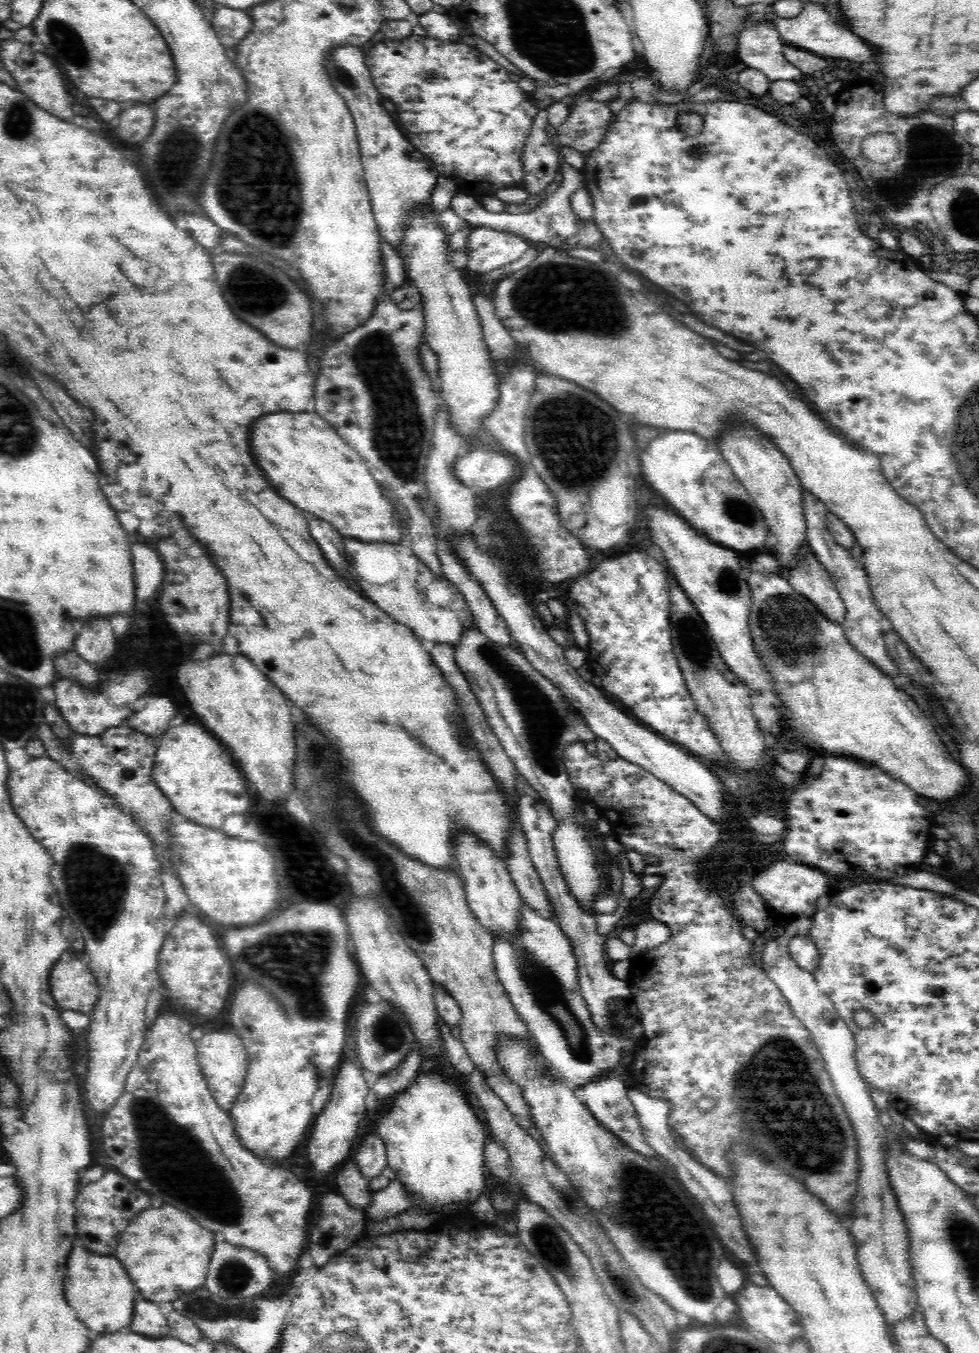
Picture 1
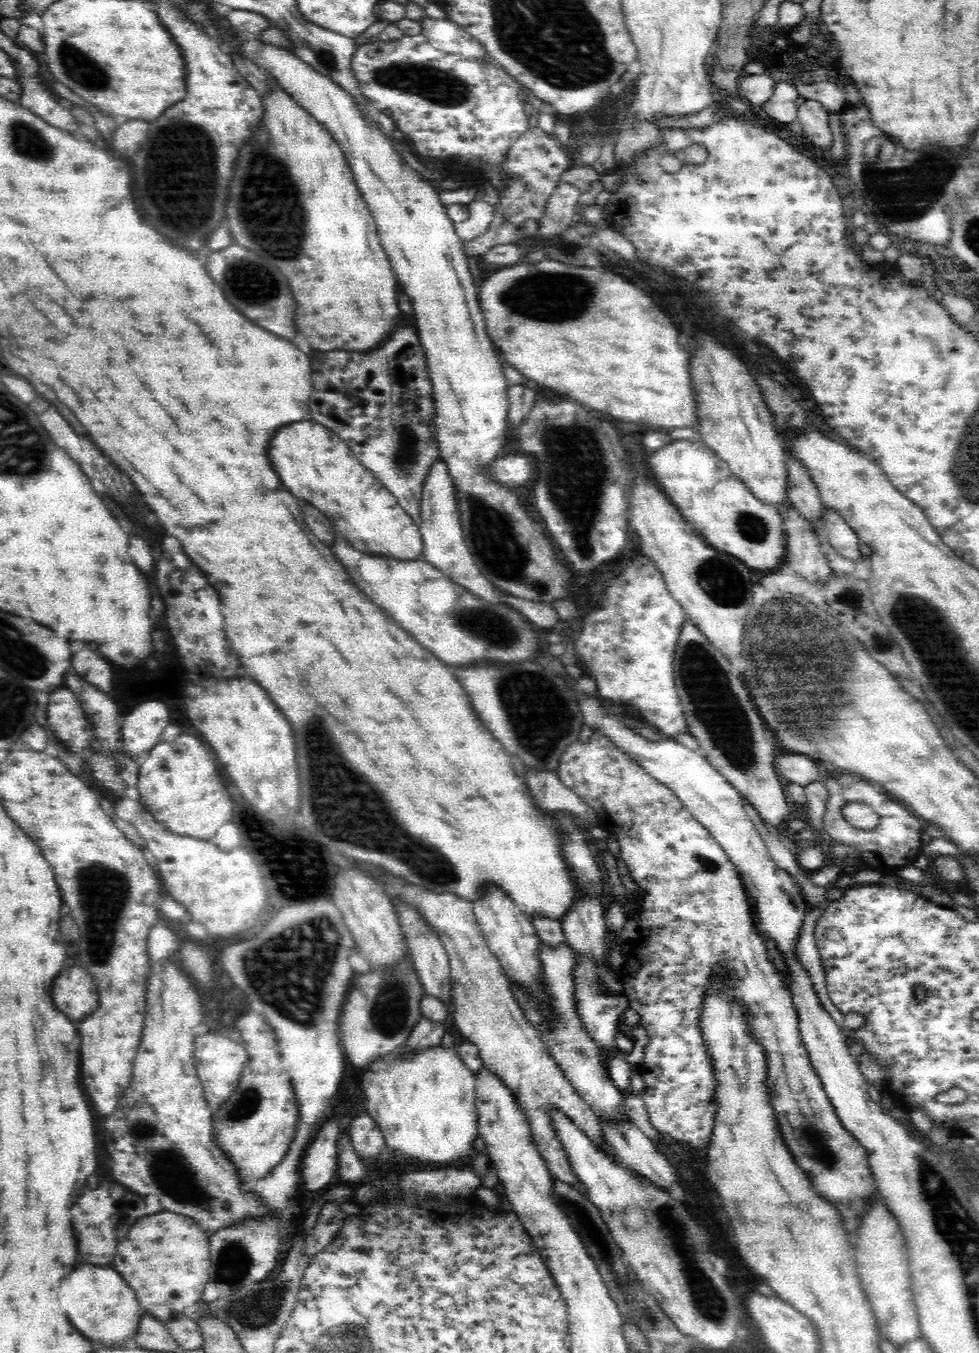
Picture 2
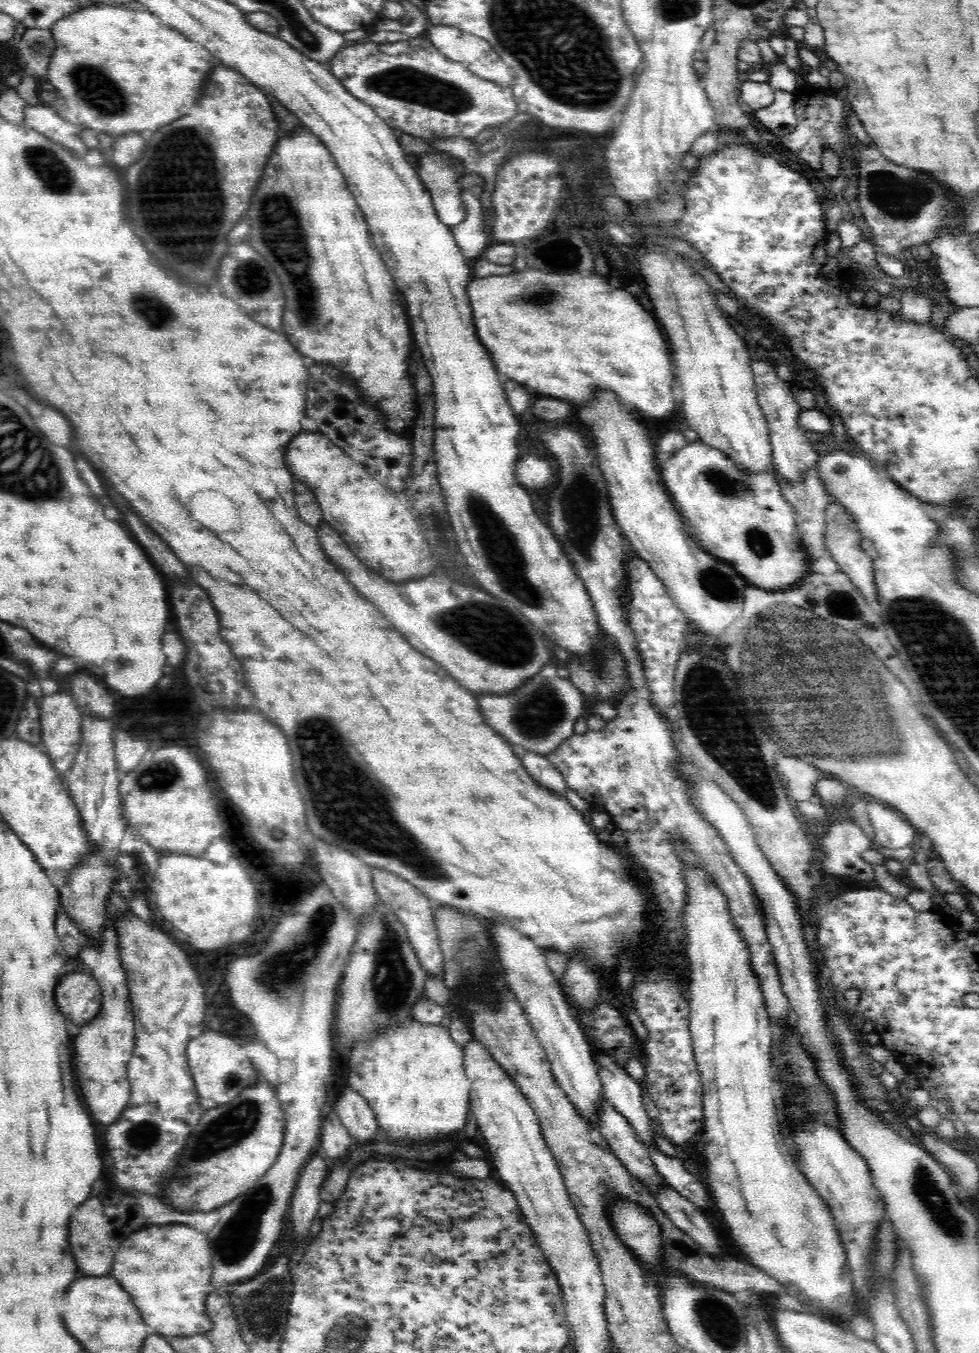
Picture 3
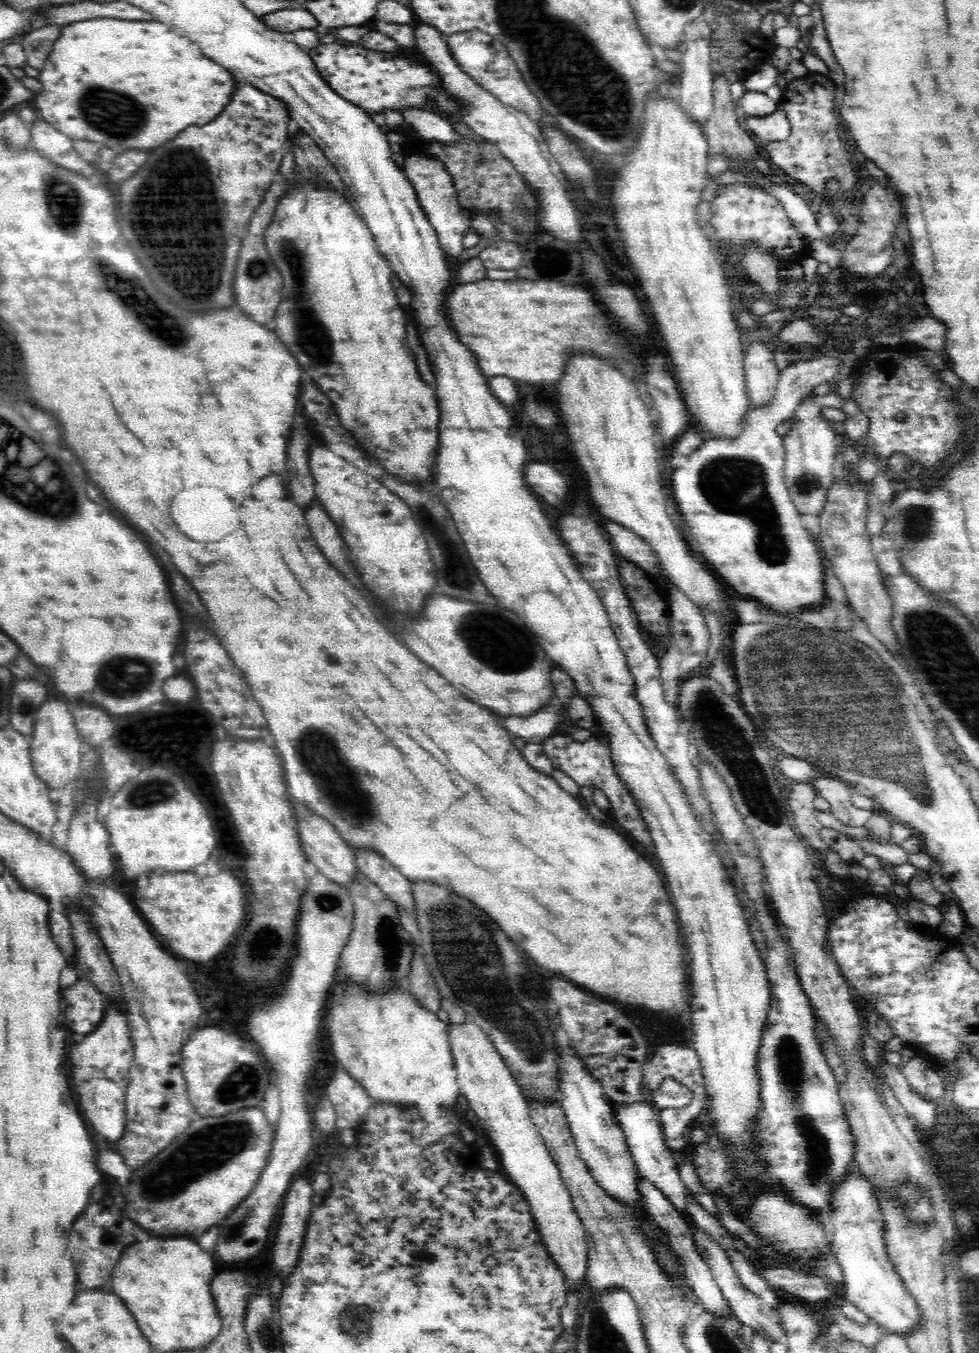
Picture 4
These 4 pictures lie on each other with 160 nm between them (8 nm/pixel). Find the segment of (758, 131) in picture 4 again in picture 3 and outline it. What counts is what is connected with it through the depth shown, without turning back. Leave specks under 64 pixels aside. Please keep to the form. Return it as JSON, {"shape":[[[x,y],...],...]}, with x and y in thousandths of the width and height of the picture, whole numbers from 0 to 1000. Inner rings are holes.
{"shape":[[[793,67],[792,75],[782,80],[771,81],[770,86],[793,101],[800,101],[813,95],[812,78],[813,72],[809,72],[809,69]]]}

